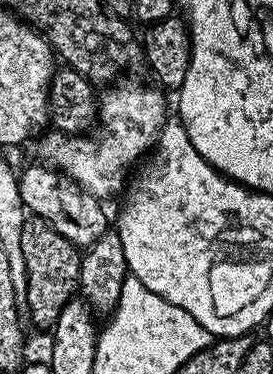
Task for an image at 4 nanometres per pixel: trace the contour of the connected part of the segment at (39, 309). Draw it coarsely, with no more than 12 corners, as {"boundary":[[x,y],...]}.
{"boundary":[[43,217],[20,231],[24,313],[53,330],[75,296],[79,246]]}

